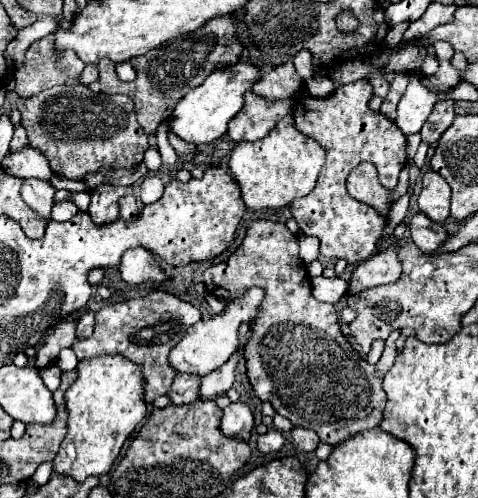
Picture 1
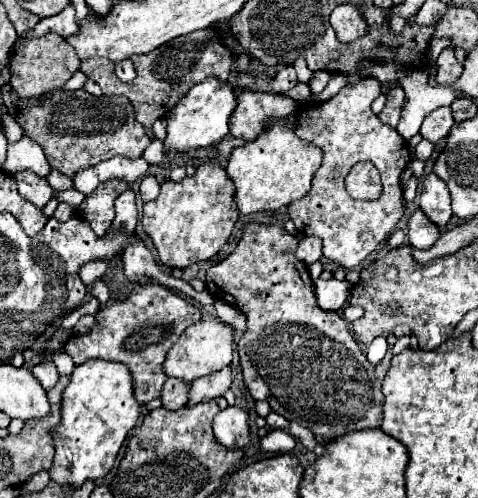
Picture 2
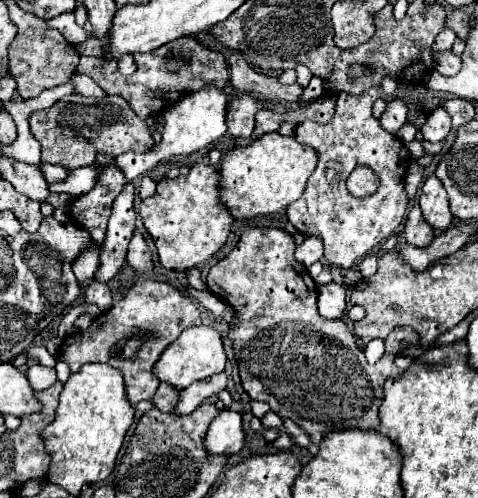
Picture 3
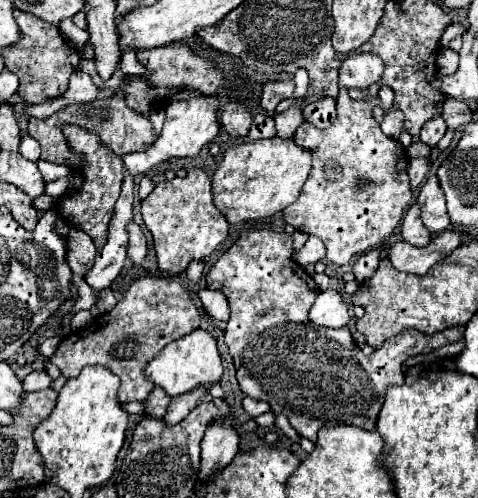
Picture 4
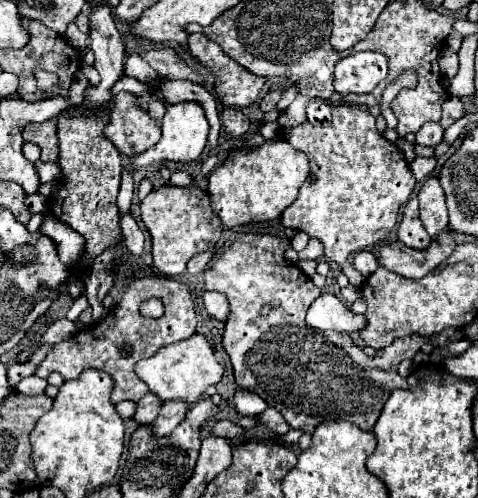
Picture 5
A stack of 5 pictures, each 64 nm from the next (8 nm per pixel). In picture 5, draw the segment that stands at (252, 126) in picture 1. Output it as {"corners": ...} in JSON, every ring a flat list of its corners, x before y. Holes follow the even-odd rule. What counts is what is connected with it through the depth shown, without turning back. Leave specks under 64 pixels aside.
{"corners":[[224,108,222,124,224,124,226,134,230,134,232,138,240,138,250,130,250,120,244,116,240,108]]}

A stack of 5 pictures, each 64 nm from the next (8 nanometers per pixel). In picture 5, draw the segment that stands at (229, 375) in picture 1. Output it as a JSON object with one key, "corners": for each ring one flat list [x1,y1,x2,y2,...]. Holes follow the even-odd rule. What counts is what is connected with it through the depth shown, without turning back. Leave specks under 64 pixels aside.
{"corners":[[168,402,162,404,156,420,150,424,150,430,154,436,168,436,186,416,188,412,188,404,180,404,180,402]]}

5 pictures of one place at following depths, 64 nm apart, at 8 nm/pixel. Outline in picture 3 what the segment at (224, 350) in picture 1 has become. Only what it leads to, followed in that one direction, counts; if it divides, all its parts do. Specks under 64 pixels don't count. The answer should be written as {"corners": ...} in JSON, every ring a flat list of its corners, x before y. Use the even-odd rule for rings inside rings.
{"corners":[[202,324,202,326,184,330,182,336,162,352,162,356,154,364,152,372,160,382,166,382,176,390,184,390,196,380,206,380,206,378,222,372,224,366,226,366,226,352,222,346,220,332]]}

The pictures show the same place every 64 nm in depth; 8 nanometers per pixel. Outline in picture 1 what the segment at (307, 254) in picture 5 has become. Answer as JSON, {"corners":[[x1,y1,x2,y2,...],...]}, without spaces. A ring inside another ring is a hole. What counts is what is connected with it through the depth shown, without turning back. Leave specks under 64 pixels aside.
{"corners":[[298,234,298,240,300,240,300,258,306,264,310,264,312,260,316,260,320,256,320,240,318,238]]}

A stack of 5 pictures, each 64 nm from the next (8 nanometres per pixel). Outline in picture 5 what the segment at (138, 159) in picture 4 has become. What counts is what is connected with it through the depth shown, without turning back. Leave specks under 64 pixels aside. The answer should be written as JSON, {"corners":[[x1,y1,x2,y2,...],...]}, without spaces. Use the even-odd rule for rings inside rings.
{"corners":[[180,102,180,104,166,106,166,114,162,118,162,138,160,138,160,142,154,148,150,148,148,152,130,158,130,166,134,170,138,170,138,168,144,168,152,162,166,162,166,160,192,162,200,156,200,152,206,146,208,128,210,126,208,126,208,120,204,116,204,110,196,102]]}

